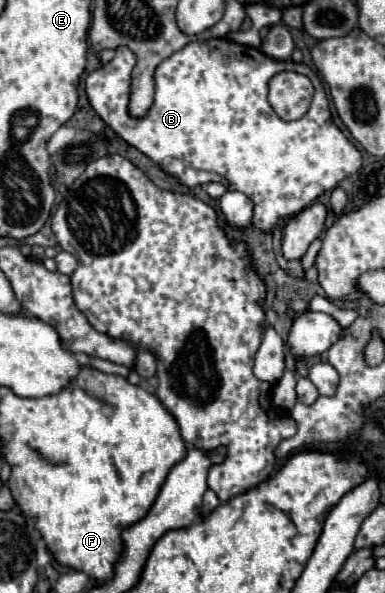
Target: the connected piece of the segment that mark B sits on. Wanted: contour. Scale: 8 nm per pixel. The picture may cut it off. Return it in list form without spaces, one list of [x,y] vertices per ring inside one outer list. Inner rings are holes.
[[[209,39],[185,45],[181,51],[167,57],[155,71],[155,101],[145,117],[135,119],[129,113],[131,69],[135,55],[129,47],[119,47],[113,61],[95,69],[85,79],[85,93],[93,111],[129,145],[147,155],[165,173],[173,175],[182,185],[197,187],[203,183],[220,182],[231,191],[241,191],[255,203],[253,225],[263,233],[273,233],[277,223],[309,207],[321,193],[331,191],[345,177],[361,169],[359,149],[333,123],[329,101],[319,77],[305,65],[295,61],[277,61],[255,47],[239,45],[229,39]],[[297,71],[311,79],[315,97],[309,111],[297,121],[277,117],[267,101],[267,83],[275,73]]]

